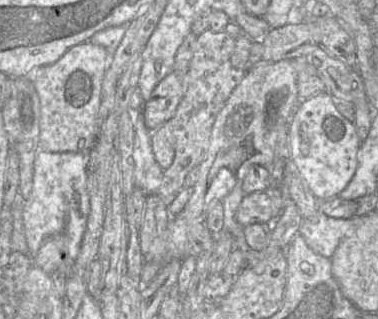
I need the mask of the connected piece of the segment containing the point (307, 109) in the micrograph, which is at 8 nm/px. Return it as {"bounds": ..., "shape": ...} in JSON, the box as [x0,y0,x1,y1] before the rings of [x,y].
{"bounds":[289,91,361,201],"shape":[[[327,91],[302,101],[289,125],[289,144],[292,160],[312,194],[320,201],[337,197],[349,184],[358,165],[357,152],[361,143],[355,124],[337,110],[335,100]]]}

